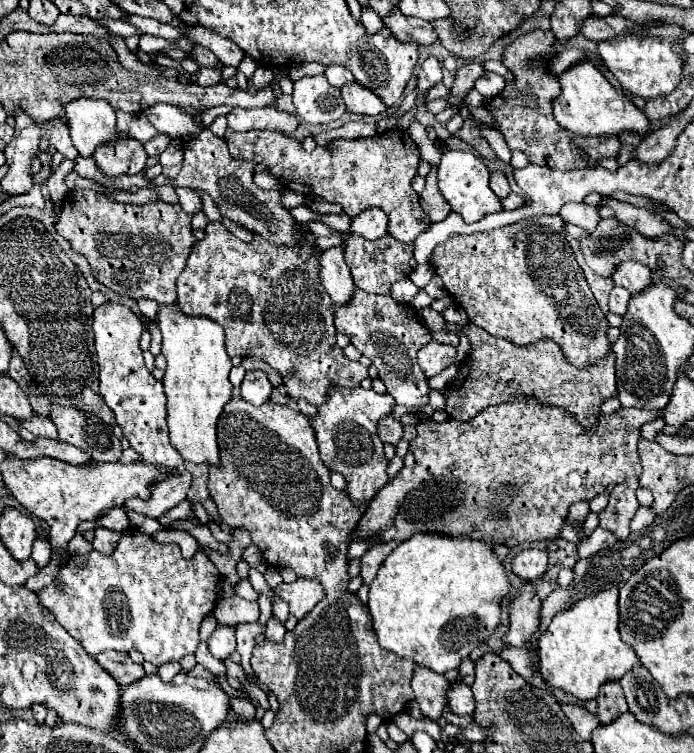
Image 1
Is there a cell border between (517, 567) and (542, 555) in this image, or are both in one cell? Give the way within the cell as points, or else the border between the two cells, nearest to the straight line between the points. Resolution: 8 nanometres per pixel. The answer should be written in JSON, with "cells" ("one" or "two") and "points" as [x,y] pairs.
{"cells":"one","points":[[518,561]]}

